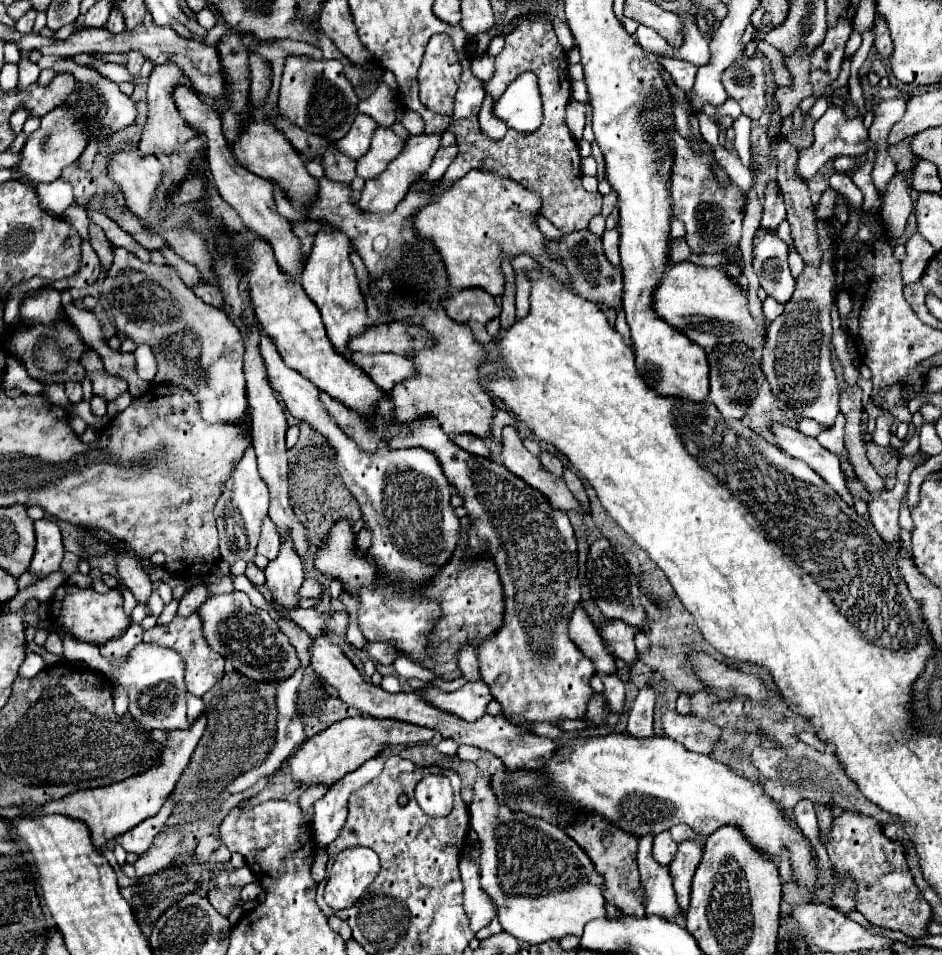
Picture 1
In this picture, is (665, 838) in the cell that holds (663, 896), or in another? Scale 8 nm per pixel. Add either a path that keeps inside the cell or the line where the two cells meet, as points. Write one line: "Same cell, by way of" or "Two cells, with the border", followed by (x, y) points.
Two cells, with the border (655, 836), (652, 855), (654, 856), (654, 859), (658, 861), (658, 863), (661, 863), (665, 866), (669, 866)

